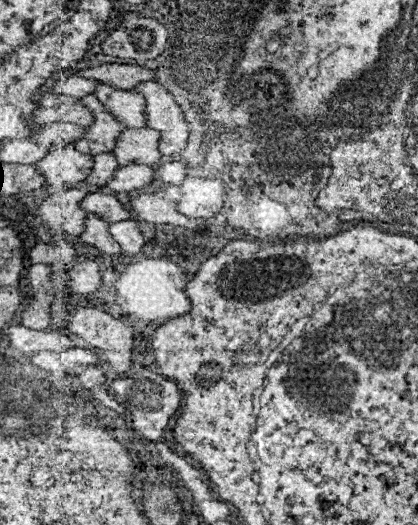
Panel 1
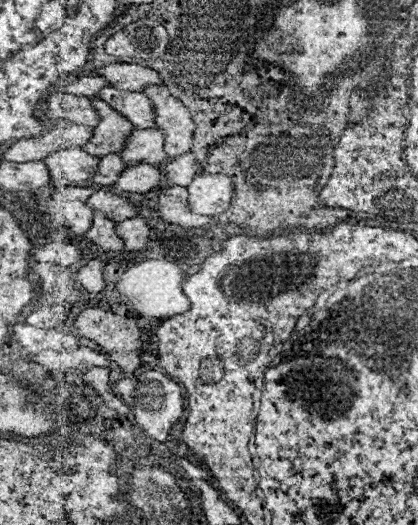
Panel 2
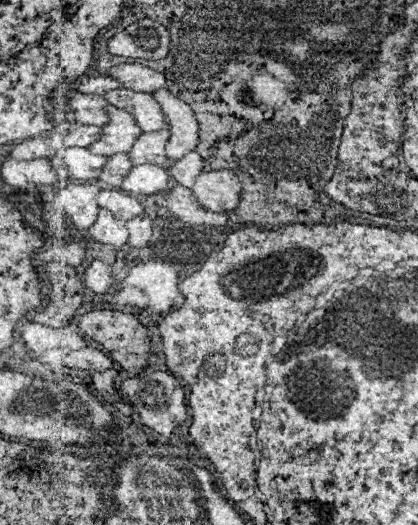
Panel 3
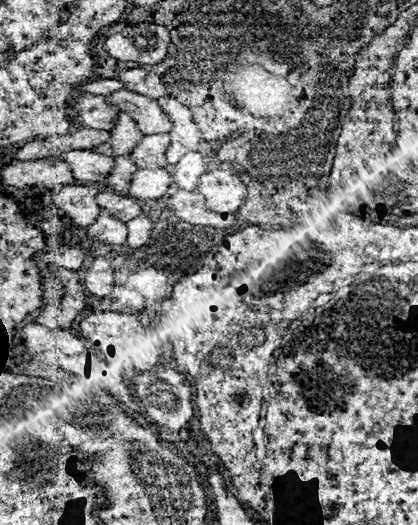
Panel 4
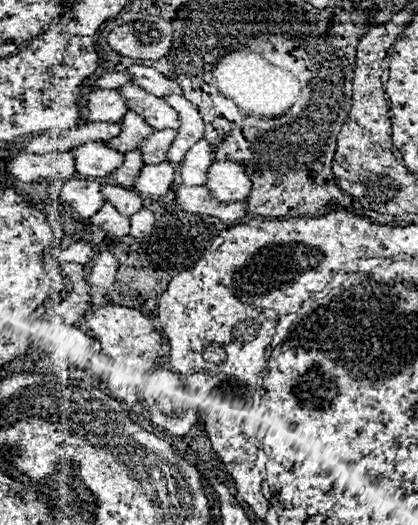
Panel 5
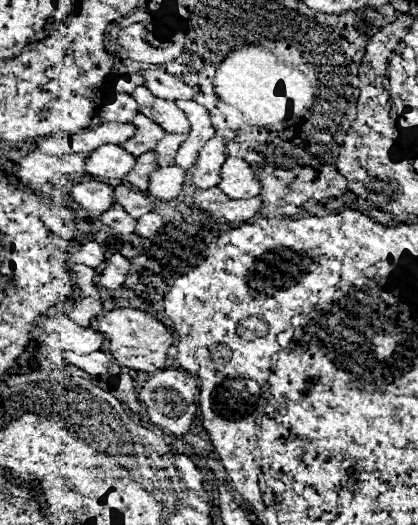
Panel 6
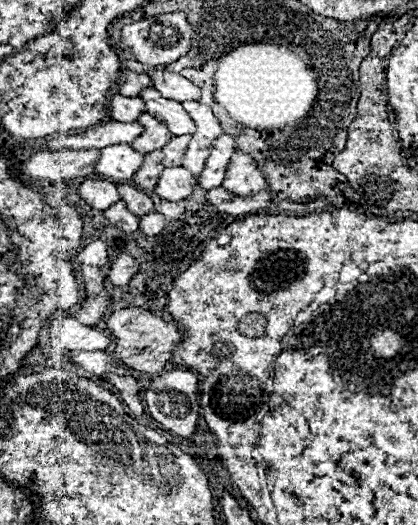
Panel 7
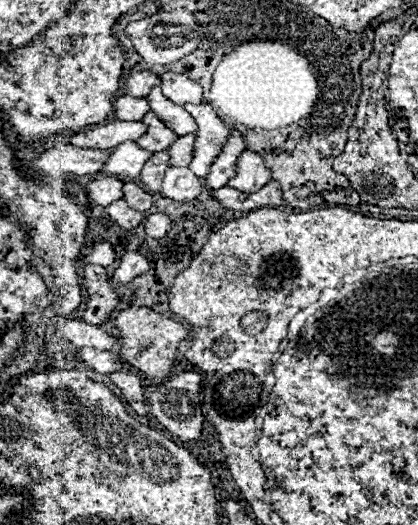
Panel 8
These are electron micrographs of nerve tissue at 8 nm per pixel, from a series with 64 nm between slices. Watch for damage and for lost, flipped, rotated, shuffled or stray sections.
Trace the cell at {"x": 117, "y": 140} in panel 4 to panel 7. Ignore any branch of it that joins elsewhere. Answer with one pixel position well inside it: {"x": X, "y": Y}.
{"x": 156, "y": 135}

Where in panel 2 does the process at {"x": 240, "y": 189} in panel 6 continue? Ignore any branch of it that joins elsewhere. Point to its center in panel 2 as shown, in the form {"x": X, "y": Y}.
{"x": 209, "y": 195}

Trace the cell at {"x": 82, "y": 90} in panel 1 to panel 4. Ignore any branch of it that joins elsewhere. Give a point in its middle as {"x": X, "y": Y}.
{"x": 109, "y": 86}

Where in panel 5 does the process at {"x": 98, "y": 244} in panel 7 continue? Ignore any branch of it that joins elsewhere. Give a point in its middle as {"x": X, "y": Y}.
{"x": 83, "y": 253}

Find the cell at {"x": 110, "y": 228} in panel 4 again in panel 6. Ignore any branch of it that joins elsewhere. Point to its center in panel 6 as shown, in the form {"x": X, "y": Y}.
{"x": 120, "y": 221}

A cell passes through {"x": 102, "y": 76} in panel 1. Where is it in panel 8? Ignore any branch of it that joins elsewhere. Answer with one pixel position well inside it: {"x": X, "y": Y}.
{"x": 179, "y": 89}

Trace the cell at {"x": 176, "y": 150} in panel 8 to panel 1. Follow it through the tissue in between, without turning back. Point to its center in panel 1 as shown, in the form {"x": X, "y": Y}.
{"x": 136, "y": 146}

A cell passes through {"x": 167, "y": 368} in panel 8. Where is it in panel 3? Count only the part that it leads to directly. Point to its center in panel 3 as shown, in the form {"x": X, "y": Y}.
{"x": 124, "y": 338}

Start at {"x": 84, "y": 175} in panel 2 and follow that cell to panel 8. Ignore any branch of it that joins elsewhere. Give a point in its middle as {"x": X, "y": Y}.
{"x": 127, "y": 161}

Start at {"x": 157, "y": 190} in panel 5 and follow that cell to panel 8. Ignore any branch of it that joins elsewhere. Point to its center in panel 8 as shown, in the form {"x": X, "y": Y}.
{"x": 180, "y": 184}

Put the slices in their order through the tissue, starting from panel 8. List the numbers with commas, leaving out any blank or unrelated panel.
8, 7, 6, 5, 4, 3, 2, 1

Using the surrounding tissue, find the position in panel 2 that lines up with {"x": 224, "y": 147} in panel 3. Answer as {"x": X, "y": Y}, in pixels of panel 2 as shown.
{"x": 224, "y": 147}

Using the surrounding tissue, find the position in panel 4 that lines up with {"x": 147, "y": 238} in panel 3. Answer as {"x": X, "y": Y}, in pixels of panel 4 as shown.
{"x": 142, "y": 241}

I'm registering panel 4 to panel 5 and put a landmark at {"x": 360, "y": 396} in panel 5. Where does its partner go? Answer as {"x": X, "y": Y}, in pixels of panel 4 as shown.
{"x": 370, "y": 396}

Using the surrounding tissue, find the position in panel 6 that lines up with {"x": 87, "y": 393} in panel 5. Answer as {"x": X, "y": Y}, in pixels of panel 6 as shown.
{"x": 82, "y": 391}

